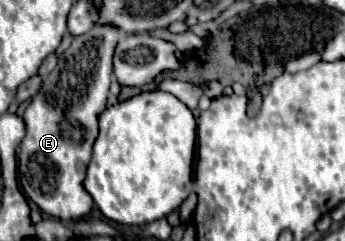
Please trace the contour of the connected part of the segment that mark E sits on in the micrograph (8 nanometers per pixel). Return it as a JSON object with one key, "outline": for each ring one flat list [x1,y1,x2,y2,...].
{"outline":[[94,25,84,35,78,35,72,45,58,57,56,69,42,79,40,91,30,99,24,111,26,137,20,143,18,177,24,193,50,217,62,221,76,221,92,211,94,199,84,189,86,167,92,157,92,145,98,137,98,117,106,109,106,97,112,81,112,55,118,43,120,31,112,25]]}

